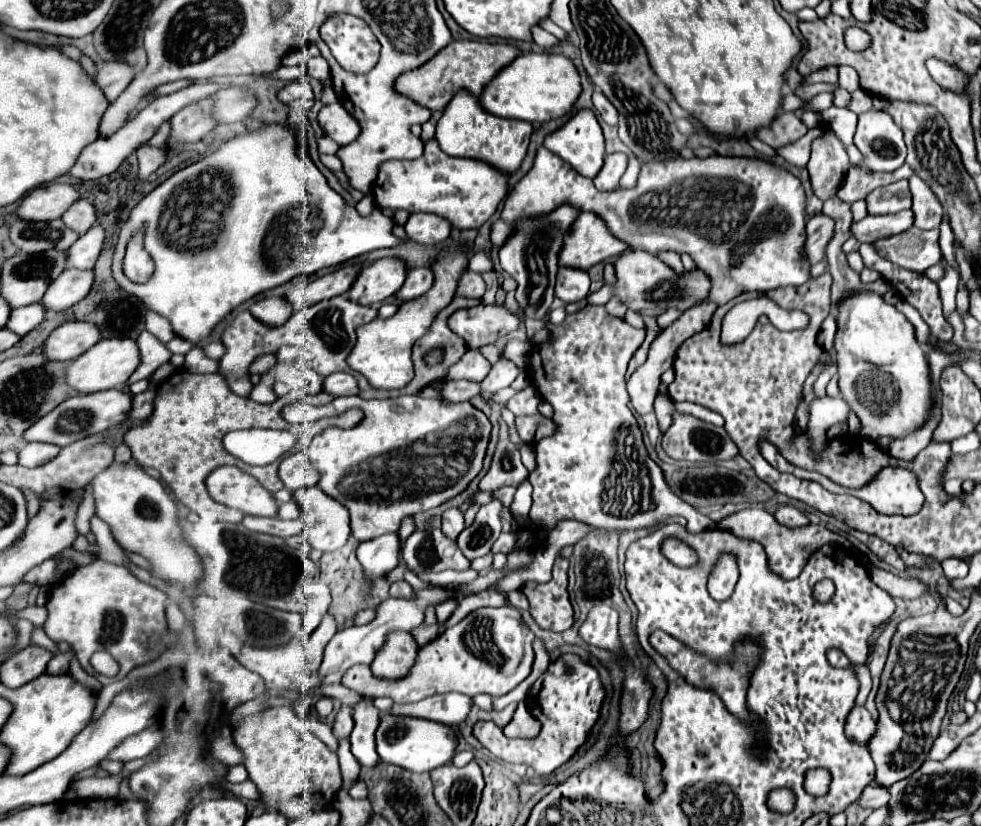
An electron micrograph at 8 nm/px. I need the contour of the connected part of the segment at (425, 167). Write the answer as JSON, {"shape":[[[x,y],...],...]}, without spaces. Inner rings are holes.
{"shape":[[[436,140],[424,142],[424,154],[418,160],[390,160],[378,168],[372,194],[378,208],[402,208],[408,212],[432,212],[446,218],[452,228],[480,228],[496,210],[508,192],[508,176],[486,162],[470,158],[452,158],[444,154]]]}

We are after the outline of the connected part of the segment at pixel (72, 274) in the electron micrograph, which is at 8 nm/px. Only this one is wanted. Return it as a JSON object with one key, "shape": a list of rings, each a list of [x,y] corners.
{"shape":[[[68,268],[54,282],[50,282],[40,304],[46,310],[62,312],[62,310],[74,306],[78,300],[82,300],[90,292],[92,282],[94,282],[92,270]]]}

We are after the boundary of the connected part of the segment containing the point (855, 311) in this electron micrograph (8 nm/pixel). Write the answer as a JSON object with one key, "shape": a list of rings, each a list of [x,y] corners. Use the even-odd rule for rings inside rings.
{"shape":[[[858,292],[836,308],[836,320],[838,320],[838,332],[834,340],[834,348],[838,354],[838,386],[844,402],[850,406],[850,410],[860,420],[860,436],[876,442],[882,436],[890,436],[894,440],[900,440],[916,430],[920,430],[934,408],[934,384],[930,376],[930,364],[926,358],[926,352],[916,340],[912,324],[890,304],[882,300],[882,296],[872,292]]]}

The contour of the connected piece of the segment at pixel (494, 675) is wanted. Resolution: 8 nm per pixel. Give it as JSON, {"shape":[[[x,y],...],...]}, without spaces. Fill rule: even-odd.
{"shape":[[[514,606],[482,608],[470,612],[462,622],[446,630],[436,640],[420,646],[414,670],[410,670],[406,678],[378,678],[370,666],[352,666],[342,676],[340,684],[360,694],[390,696],[396,704],[418,702],[422,698],[446,692],[460,692],[466,696],[502,696],[516,688],[530,674],[534,660],[534,650],[530,650],[532,642],[534,634],[528,630]]]}

